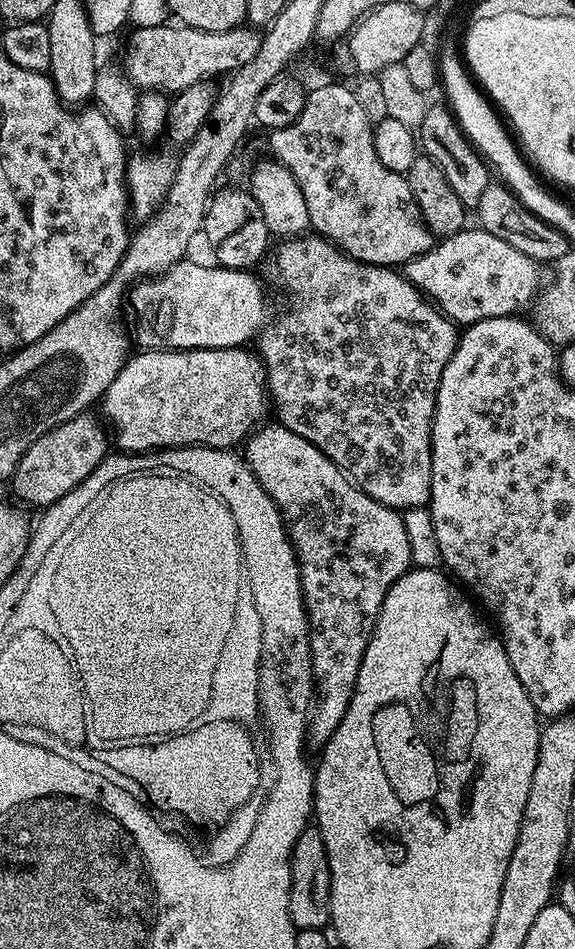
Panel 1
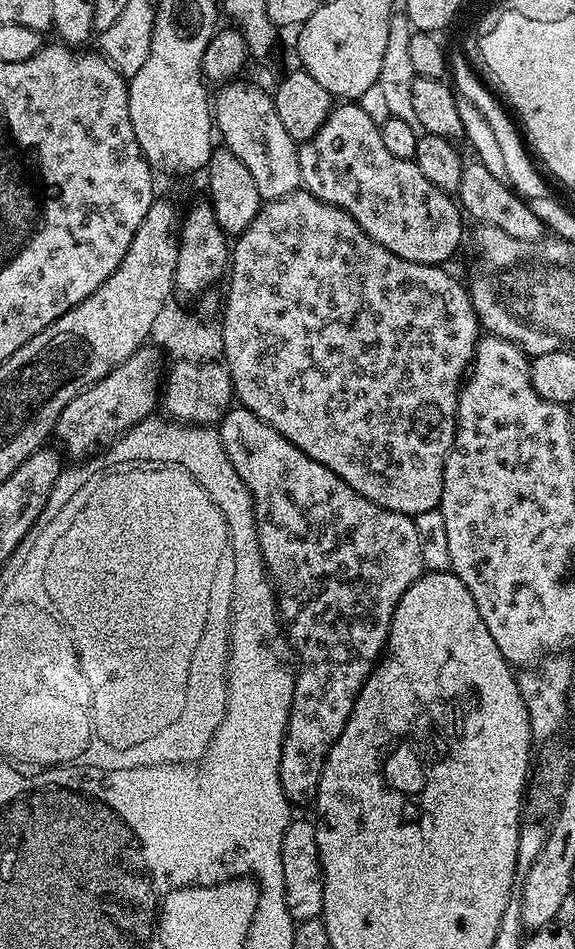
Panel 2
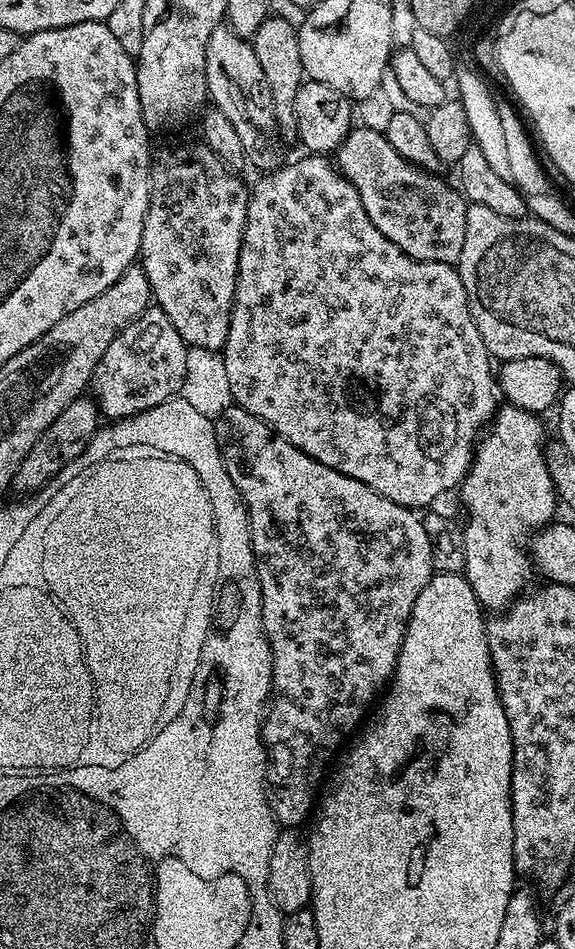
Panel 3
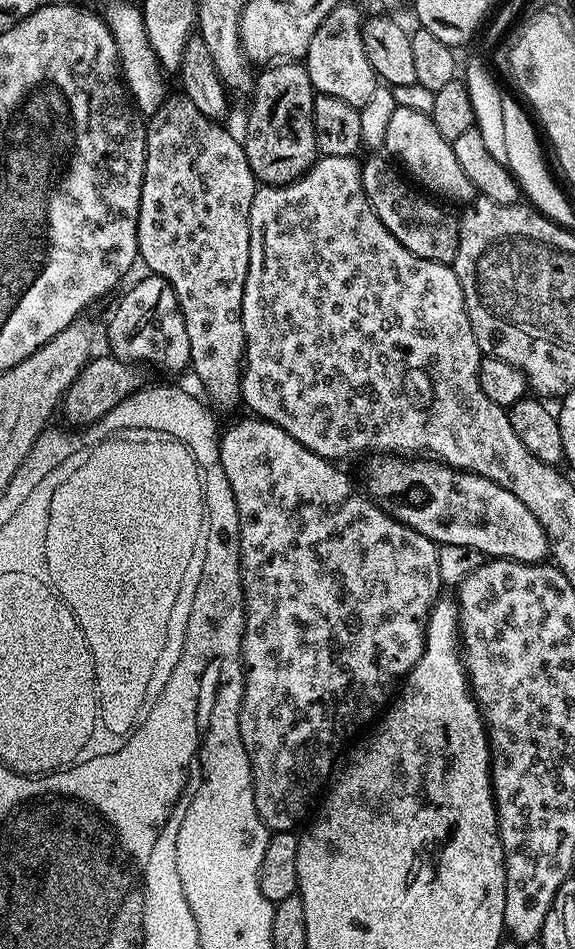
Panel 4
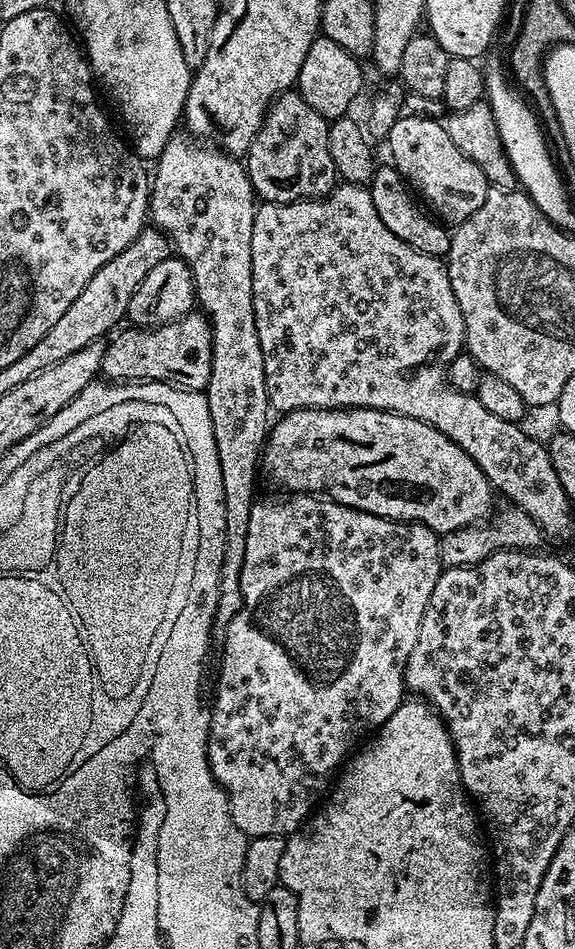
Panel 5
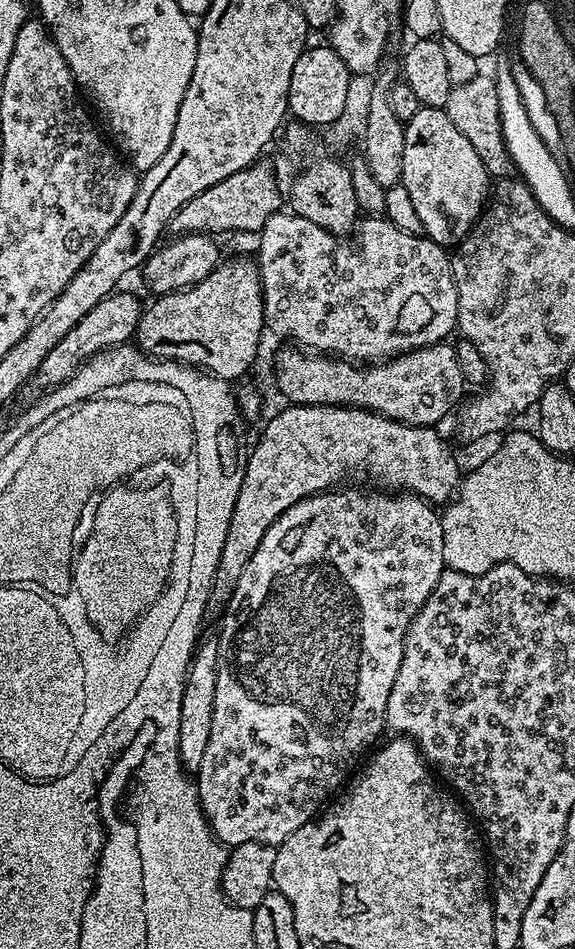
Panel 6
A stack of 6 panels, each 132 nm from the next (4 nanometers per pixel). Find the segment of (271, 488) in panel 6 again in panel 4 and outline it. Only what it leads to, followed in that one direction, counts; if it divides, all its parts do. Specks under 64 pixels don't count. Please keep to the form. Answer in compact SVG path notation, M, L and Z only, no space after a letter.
M384 454L368 468L368 477L364 484L367 495L373 504L383 508L388 515L401 520L415 532L421 532L426 538L436 541L437 545L453 544L478 550L485 557L501 560L522 560L527 564L541 563L549 555L548 539L534 514L510 494L498 482L480 476L476 472L464 472L453 468L439 458L409 458L404 454Z

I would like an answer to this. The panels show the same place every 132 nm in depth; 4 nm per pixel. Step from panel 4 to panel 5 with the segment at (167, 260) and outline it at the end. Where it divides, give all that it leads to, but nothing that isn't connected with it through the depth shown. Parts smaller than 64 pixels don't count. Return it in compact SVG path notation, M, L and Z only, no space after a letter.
M177 130L155 160L154 175L150 180L151 223L168 237L175 255L190 266L199 307L203 315L208 317L208 324L212 328L212 369L206 395L210 406L210 422L214 422L214 442L218 446L218 466L222 466L222 490L226 502L226 550L220 575L218 610L212 623L212 634L216 638L223 638L228 633L230 622L234 622L234 614L244 611L242 561L246 559L248 527L254 522L252 499L256 496L256 468L258 472L264 455L264 443L268 441L270 431L270 405L262 342L258 342L258 326L254 322L252 301L250 234L254 234L258 197L252 189L247 167L236 160L239 159L235 155L193 136L191 132Z

